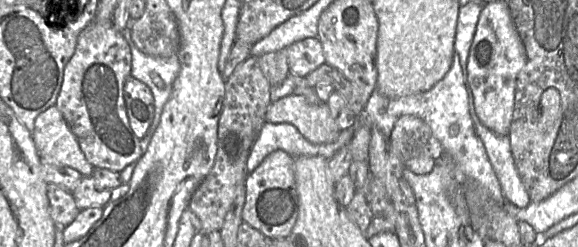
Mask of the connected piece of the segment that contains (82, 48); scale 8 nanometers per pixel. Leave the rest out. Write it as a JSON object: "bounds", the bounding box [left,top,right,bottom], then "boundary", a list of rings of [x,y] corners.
{"bounds":[55,21,141,172],"boundary":[[[92,21],[78,36],[75,52],[64,68],[55,106],[95,168],[121,172],[141,156],[140,139],[133,133],[124,101],[124,84],[131,75],[131,51],[122,32]]]}

